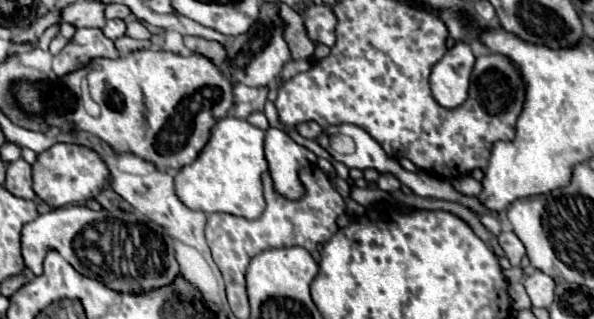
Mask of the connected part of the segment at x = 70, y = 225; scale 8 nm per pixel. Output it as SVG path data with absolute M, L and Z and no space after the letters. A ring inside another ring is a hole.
M74 204L74 206L66 206L66 208L56 208L56 210L50 210L46 214L40 214L36 220L32 220L30 224L24 224L22 226L22 232L20 232L20 250L22 250L22 258L24 258L24 264L38 276L42 274L42 260L46 256L48 250L58 250L70 264L74 264L74 268L82 274L90 274L86 272L86 268L82 266L82 262L78 260L76 252L74 252L74 238L80 234L80 230L84 226L88 226L90 222L96 222L100 218L106 218L108 212L94 212L90 210L88 206L80 206L80 204Z

